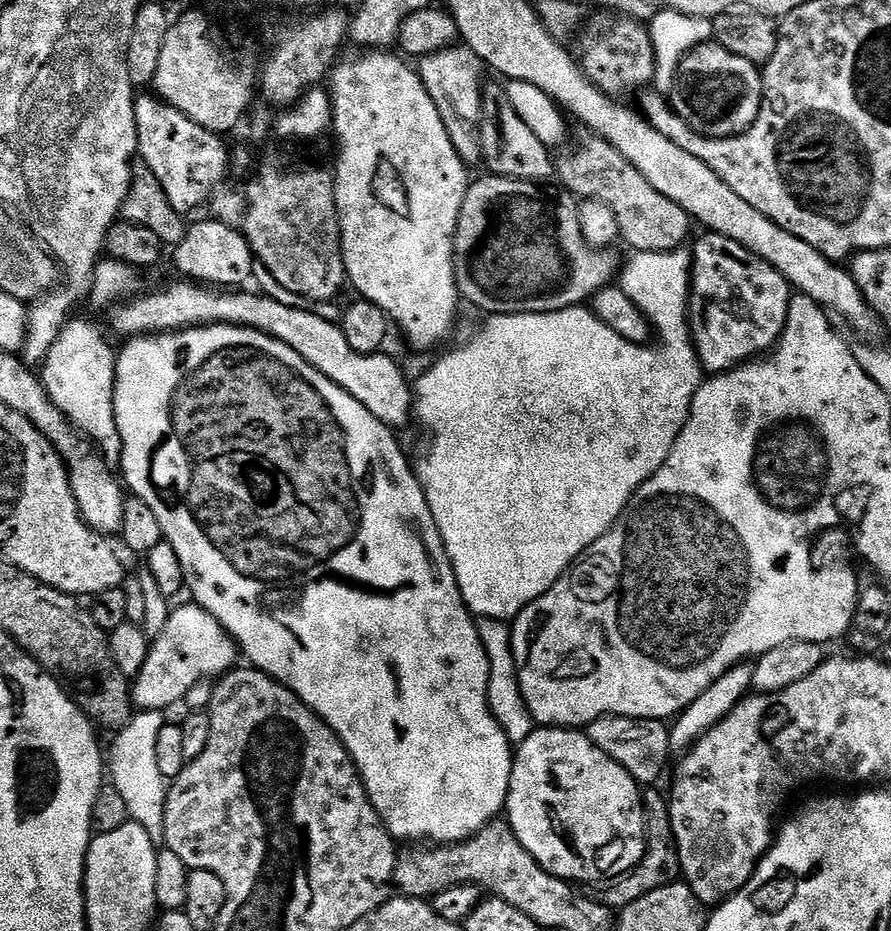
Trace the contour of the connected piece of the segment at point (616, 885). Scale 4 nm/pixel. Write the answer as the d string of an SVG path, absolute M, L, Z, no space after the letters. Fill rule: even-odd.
M647 789L642 796L645 818L645 853L642 860L627 876L621 877L620 879L613 881L609 886L603 887L606 889L604 889L601 894L598 894L600 903L606 905L610 909L619 910L625 908L630 902L637 901L638 898L642 898L646 894L652 893L656 889L660 889L662 886L675 883L681 877L681 860L677 850L676 839L673 836L672 823L669 818L668 800L665 795L663 797L656 790L658 789Z

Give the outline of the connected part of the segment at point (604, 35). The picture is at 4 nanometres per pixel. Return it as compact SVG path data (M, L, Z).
M629 18L616 19L620 20L608 20L598 25L596 32L581 38L578 63L603 92L613 98L624 98L620 96L637 91L636 84L648 86L653 83L656 72L655 52L647 23Z

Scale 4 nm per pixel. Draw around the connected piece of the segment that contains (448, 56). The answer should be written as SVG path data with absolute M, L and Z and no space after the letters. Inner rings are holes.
M449 46L418 60L420 81L426 86L434 106L438 106L438 114L442 118L442 126L446 126L446 134L450 134L450 142L454 142L454 150L458 150L458 158L469 166L479 165L480 154L480 115L484 101L484 88L480 79L486 73L486 66L466 46Z

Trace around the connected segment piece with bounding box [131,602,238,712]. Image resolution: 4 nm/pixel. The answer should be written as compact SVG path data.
M195 602L187 603L182 605L181 608L179 606L173 607L170 618L166 622L166 630L162 630L162 634L152 640L152 649L146 658L146 666L142 666L142 674L138 674L134 678L131 689L137 709L149 712L168 710L171 704L180 704L194 685L201 683L205 678L219 677L237 663L238 645L232 639L231 634L205 608L201 608Z

